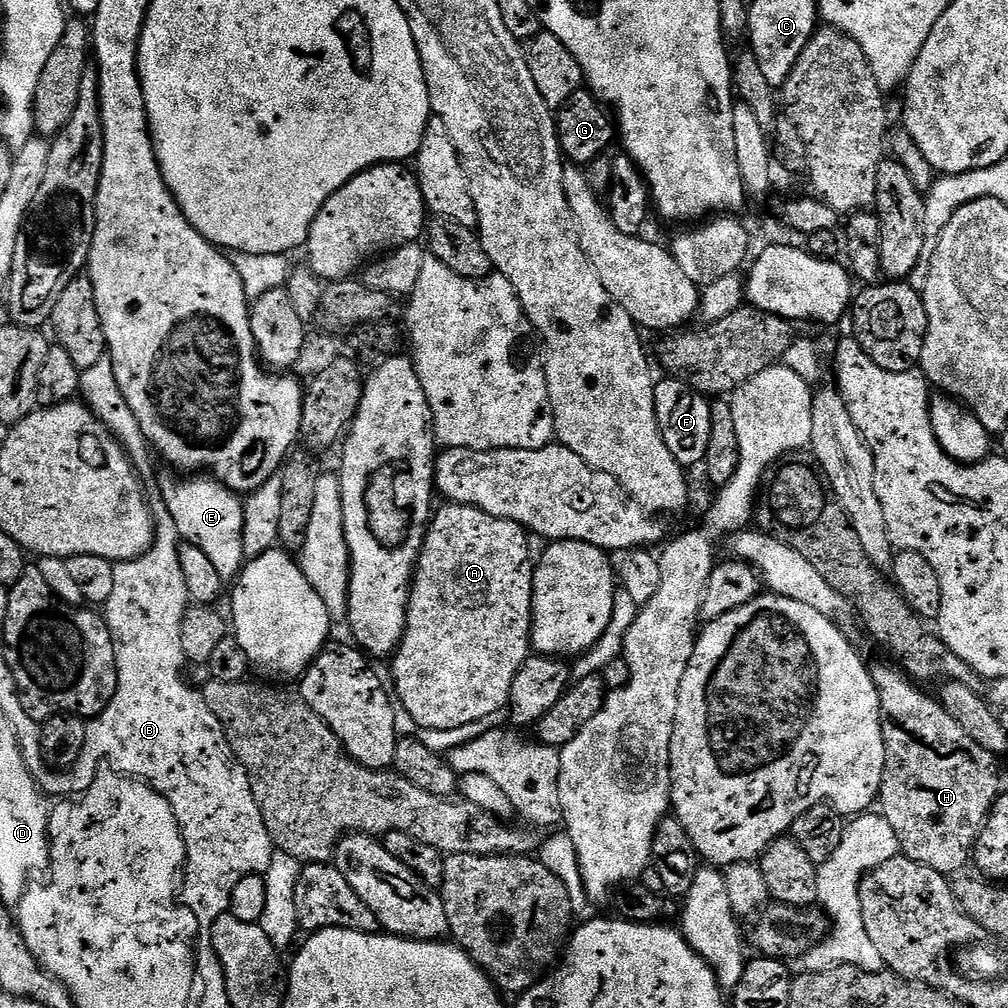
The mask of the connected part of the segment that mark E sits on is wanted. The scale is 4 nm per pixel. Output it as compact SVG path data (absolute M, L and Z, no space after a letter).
M192 474L187 478L176 476L161 478L158 496L164 501L170 518L174 518L174 526L178 526L181 541L203 550L225 582L235 581L246 563L242 546L244 500L211 475Z

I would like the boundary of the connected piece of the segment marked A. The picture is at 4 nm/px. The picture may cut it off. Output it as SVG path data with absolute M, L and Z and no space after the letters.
M451 502L437 507L432 513L428 533L424 536L424 545L420 558L416 561L416 571L412 578L412 587L408 594L408 624L404 627L404 639L394 653L390 669L395 680L394 696L398 704L406 709L410 717L420 728L430 730L454 730L455 727L469 725L480 718L498 711L508 703L510 686L514 686L514 674L522 667L532 648L532 573L533 561L528 561L529 533L518 522L506 518L494 518L469 504Z

